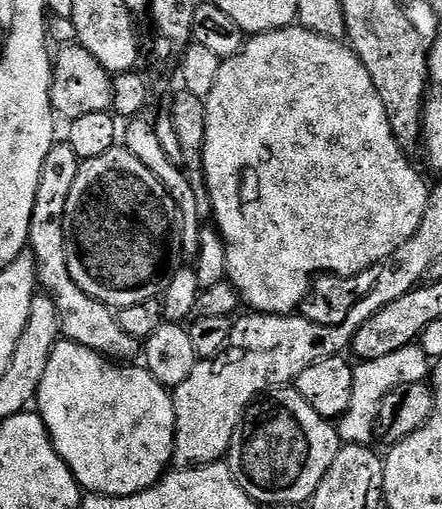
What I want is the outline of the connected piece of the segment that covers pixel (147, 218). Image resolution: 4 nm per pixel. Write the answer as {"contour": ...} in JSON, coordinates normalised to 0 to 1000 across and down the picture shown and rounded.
{"contour":[[[262,287],[244,295],[244,303],[226,303],[226,310],[179,320],[163,381],[154,381],[154,405],[145,405],[145,468],[163,554],[172,554],[190,578],[260,609],[364,583],[407,525],[403,509],[416,503],[394,393],[353,342],[281,287]]]}

